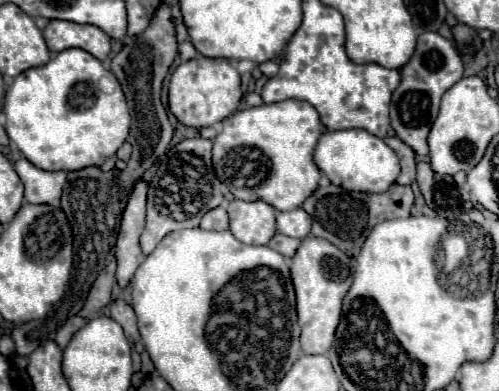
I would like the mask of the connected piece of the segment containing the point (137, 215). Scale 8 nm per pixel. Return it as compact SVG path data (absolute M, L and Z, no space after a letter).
M139 182L133 188L131 200L123 212L123 220L121 220L121 228L119 228L119 236L117 236L117 282L121 288L125 288L137 266L145 260L145 254L141 252L139 246L139 236L143 232L145 226L145 196L147 196L147 184Z

